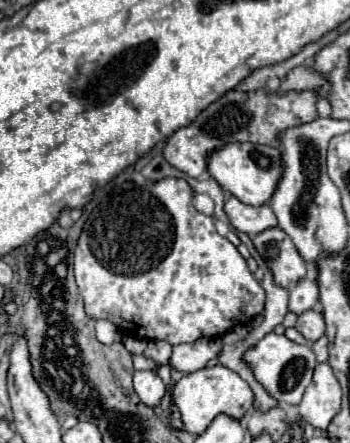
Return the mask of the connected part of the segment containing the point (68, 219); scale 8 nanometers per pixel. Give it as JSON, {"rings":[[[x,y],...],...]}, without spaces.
{"rings":[[[65,209],[61,213],[61,217],[59,217],[59,225],[61,227],[71,227],[79,217],[81,217],[81,211],[79,209]]]}

